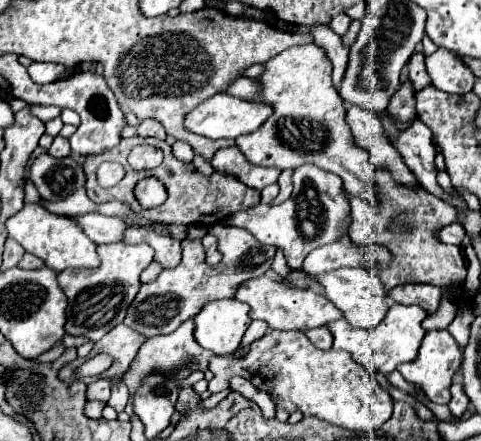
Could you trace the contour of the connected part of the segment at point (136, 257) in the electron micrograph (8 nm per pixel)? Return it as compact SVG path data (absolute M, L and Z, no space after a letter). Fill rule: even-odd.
M119 241L111 247L99 245L97 253L101 257L101 265L97 269L65 269L59 273L59 285L69 299L65 331L69 335L83 335L91 341L101 339L125 319L127 307L141 287L139 275L153 261L153 249L145 243L127 245Z

